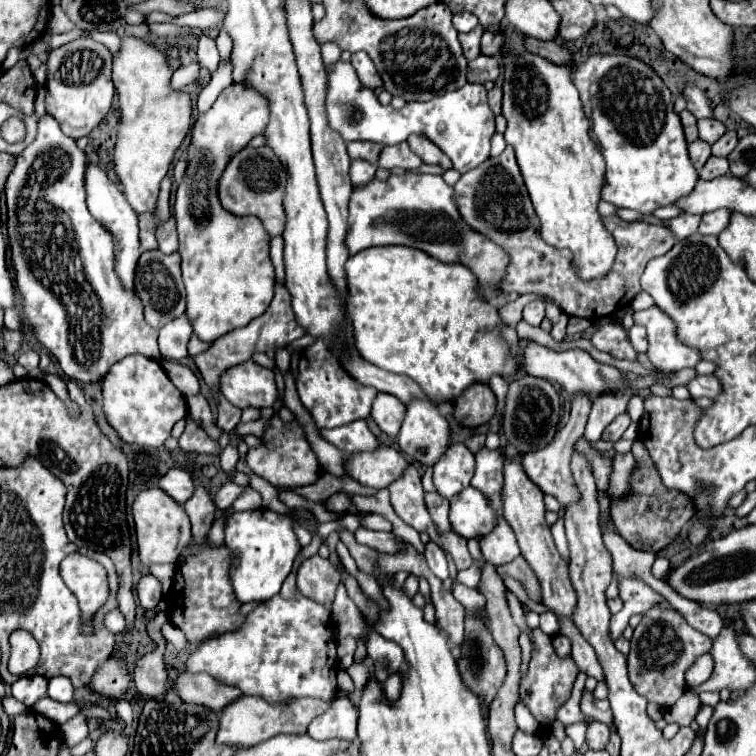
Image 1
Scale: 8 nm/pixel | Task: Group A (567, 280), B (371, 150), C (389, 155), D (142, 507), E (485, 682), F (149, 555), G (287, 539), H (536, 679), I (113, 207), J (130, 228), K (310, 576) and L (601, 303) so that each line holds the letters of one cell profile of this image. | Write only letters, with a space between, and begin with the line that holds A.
A L
B
C
D F
E
G
H
I J
K

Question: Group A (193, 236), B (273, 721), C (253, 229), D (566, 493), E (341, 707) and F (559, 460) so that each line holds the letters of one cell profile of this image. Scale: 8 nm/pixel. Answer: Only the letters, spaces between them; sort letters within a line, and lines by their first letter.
A C
B
D F
E

